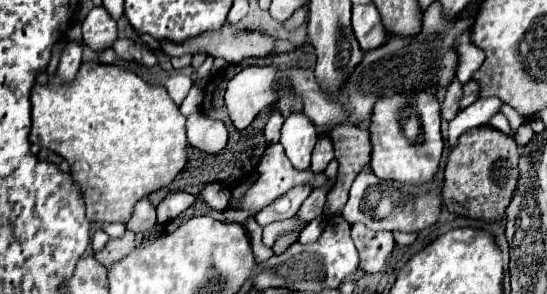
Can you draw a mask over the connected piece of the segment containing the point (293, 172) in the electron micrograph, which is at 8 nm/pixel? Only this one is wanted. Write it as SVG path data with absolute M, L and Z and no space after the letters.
M277 142L277 144L269 144L265 154L261 156L261 162L259 162L259 180L243 194L241 202L239 202L239 210L247 210L251 216L255 216L259 210L263 210L265 206L269 206L275 198L283 196L287 190L295 188L295 186L311 186L311 188L317 188L317 186L325 186L327 184L327 176L323 172L311 172L311 170L297 170L293 168L293 164L289 162L287 154L285 154L285 148Z

